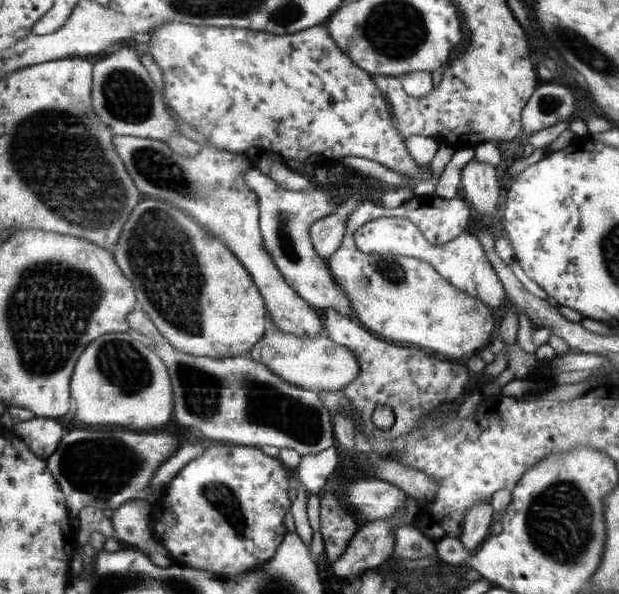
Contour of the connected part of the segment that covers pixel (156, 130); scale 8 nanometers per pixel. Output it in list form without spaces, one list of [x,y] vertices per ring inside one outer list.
[[[121,48],[94,60],[91,97],[94,112],[111,128],[114,135],[145,137],[165,142],[178,133],[174,115],[164,101],[163,89],[155,86],[133,48]]]

